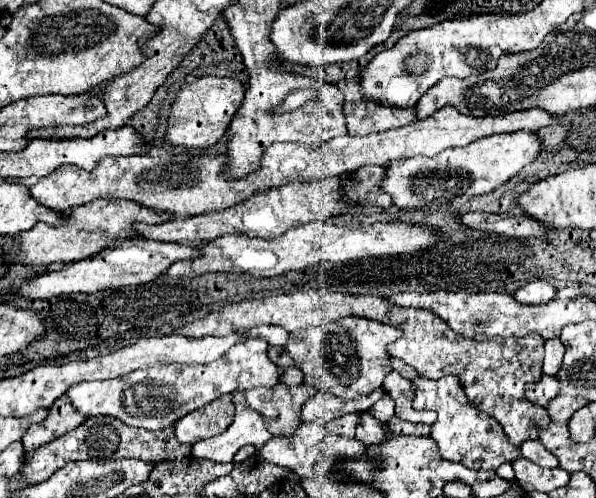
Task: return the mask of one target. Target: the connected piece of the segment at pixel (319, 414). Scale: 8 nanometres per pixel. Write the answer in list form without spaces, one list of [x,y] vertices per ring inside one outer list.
[[[377,389],[369,393],[367,397],[359,397],[353,401],[343,401],[339,397],[333,397],[329,393],[317,393],[309,397],[301,409],[301,421],[317,421],[317,423],[329,423],[345,413],[363,413],[369,411],[371,405],[375,405],[383,397],[383,389]]]

